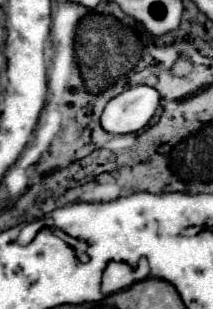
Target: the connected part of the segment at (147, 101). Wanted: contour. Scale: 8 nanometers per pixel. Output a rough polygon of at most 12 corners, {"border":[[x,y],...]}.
{"border":[[135,85],[101,115],[109,133],[137,133],[155,115],[159,93]]}

